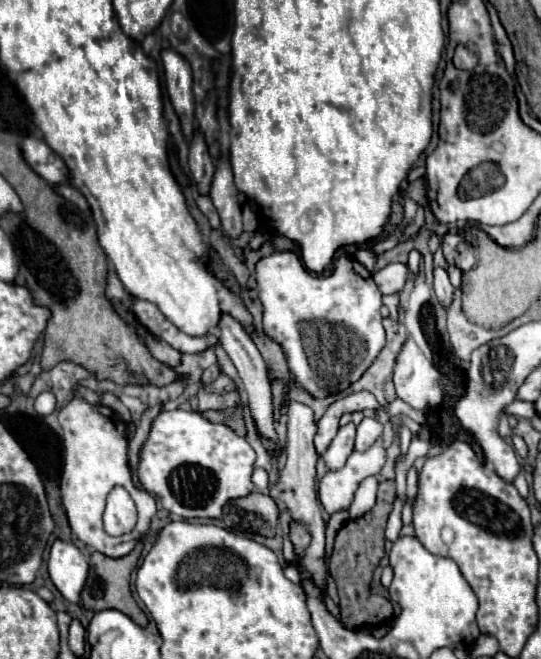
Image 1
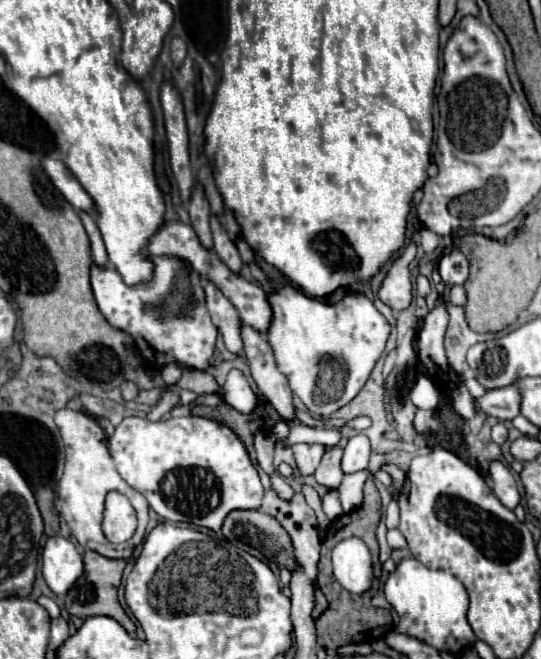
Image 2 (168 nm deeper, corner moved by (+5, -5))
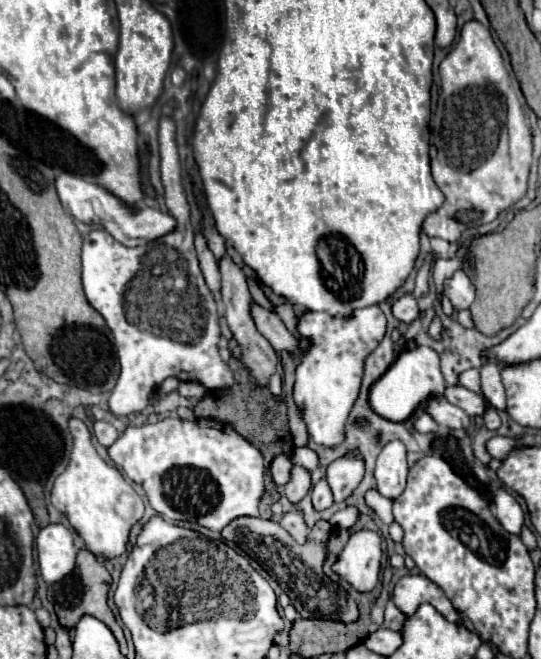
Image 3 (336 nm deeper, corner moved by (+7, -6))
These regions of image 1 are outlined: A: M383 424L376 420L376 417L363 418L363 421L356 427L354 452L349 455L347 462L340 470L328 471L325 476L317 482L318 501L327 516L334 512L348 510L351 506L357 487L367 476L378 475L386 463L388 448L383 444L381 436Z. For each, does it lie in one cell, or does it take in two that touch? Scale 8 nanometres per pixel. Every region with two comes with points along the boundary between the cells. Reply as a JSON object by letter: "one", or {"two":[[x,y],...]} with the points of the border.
{"A":{"two":[[380,438],[366,449],[354,451]]}}

